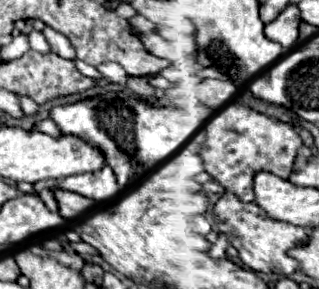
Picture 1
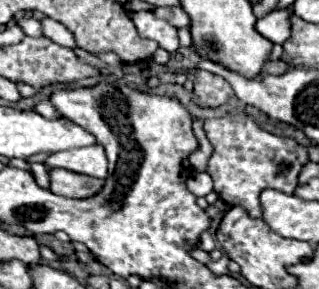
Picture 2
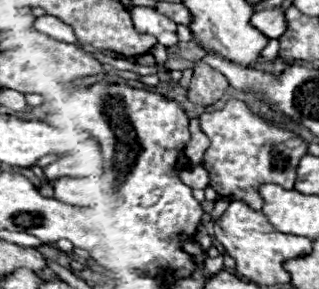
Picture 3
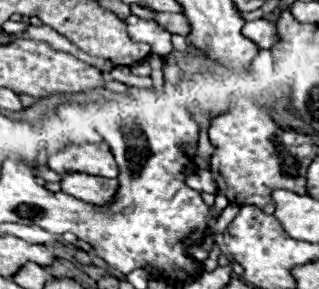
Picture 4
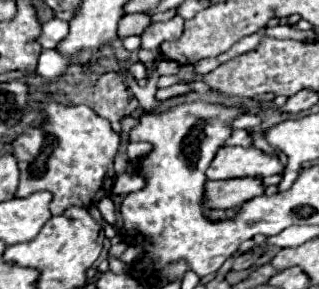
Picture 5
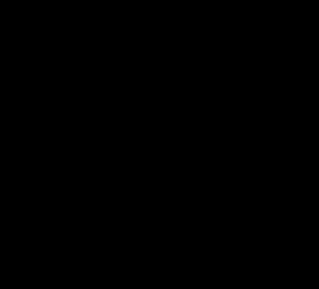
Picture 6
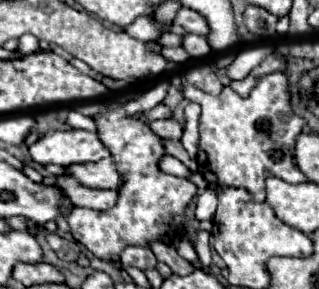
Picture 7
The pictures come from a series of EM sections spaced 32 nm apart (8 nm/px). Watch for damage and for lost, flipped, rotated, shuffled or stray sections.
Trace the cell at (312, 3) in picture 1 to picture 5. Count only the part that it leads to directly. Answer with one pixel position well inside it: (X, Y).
(3, 11)

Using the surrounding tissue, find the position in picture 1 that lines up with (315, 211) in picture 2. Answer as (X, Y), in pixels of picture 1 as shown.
(311, 197)

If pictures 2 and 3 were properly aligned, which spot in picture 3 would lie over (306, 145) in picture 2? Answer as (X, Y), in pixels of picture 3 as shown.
(304, 139)

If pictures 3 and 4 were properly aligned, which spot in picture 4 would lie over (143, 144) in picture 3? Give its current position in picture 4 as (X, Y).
(153, 148)

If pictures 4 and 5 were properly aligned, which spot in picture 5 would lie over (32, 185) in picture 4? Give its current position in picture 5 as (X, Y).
(294, 187)

